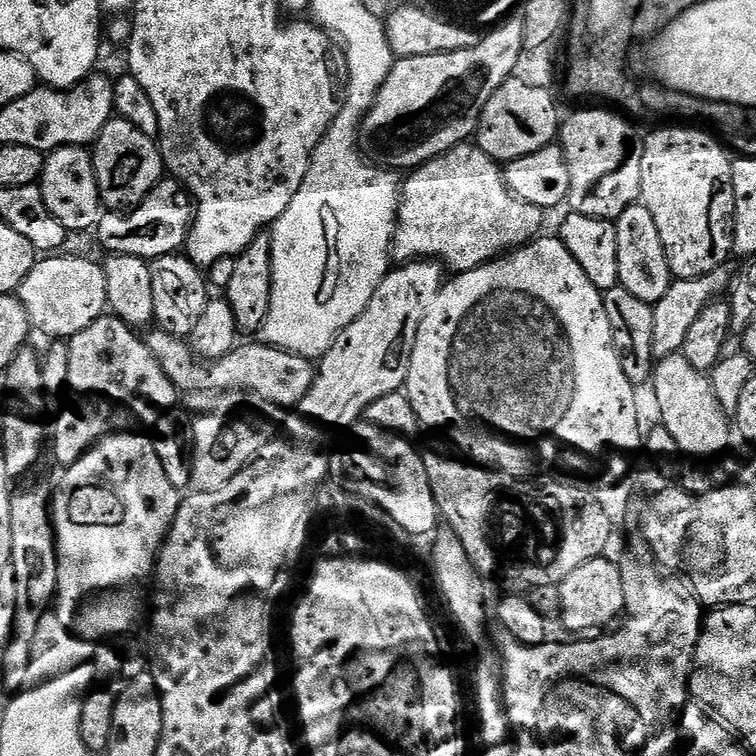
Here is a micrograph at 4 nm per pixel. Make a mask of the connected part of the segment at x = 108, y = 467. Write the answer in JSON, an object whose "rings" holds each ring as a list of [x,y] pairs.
{"rings":[[[109,434],[93,448],[89,448],[81,460],[71,464],[63,473],[60,489],[54,492],[50,500],[52,526],[56,529],[56,557],[58,558],[58,586],[56,587],[54,611],[57,618],[68,628],[71,628],[77,636],[87,638],[92,642],[99,641],[101,638],[123,637],[127,633],[124,631],[135,622],[136,615],[140,612],[140,587],[143,586],[147,576],[149,579],[153,575],[156,558],[160,555],[160,548],[164,544],[164,539],[168,537],[168,531],[172,529],[172,523],[178,514],[182,499],[181,489],[170,486],[170,478],[166,478],[166,473],[162,470],[162,462],[158,462],[158,454],[154,454],[151,439],[144,434],[136,434],[140,436],[128,435]]]}

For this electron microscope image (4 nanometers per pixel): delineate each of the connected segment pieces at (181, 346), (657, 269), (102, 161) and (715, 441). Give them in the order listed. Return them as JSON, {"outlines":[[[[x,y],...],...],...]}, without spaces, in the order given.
{"outlines":[[[[159,326],[153,327],[148,334],[146,343],[150,354],[154,354],[158,366],[162,366],[162,372],[166,374],[166,378],[170,378],[170,382],[180,394],[246,392],[273,409],[294,410],[302,402],[302,398],[306,398],[310,386],[314,386],[316,381],[317,365],[309,357],[287,352],[285,348],[275,348],[273,344],[241,343],[234,351],[222,358],[202,360],[197,357],[187,339],[163,332]]],[[[639,202],[632,204],[614,222],[618,234],[618,278],[619,287],[630,290],[634,298],[642,298],[642,302],[655,306],[670,290],[673,274],[668,265],[666,250],[662,246],[662,237],[658,234],[658,225],[646,206]]],[[[119,118],[108,121],[91,153],[92,165],[98,178],[100,202],[108,210],[131,210],[138,207],[166,172],[159,143],[153,137],[142,134],[138,126],[130,126],[130,122]]],[[[675,352],[655,361],[651,388],[656,395],[656,408],[660,411],[659,423],[666,430],[670,430],[681,453],[692,456],[688,458],[719,457],[724,454],[719,452],[727,450],[728,443],[732,440],[732,432],[734,436],[734,428],[730,423],[729,413],[722,410],[718,398],[714,396],[714,386],[705,373],[694,370],[694,366],[686,362],[683,354]]]]}

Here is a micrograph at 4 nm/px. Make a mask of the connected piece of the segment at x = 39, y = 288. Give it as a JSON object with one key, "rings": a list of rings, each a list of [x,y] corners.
{"rings":[[[48,254],[37,259],[30,274],[20,283],[18,295],[30,314],[33,329],[52,340],[68,340],[105,315],[108,308],[103,263],[92,258]]]}

